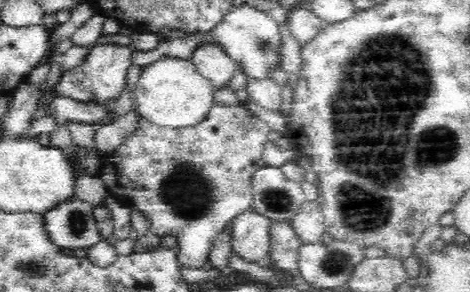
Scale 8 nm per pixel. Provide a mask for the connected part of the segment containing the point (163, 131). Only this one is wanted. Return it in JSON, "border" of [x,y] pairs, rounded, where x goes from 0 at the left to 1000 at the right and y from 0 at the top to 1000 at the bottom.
{"border":[[[457,360],[447,366],[445,380],[438,384],[436,408],[428,411],[426,421],[413,425],[404,435],[368,438],[353,432],[334,432],[321,418],[313,401],[298,394],[291,384],[291,404],[298,421],[294,435],[262,483],[257,500],[251,500],[232,534],[219,538],[219,558],[215,558],[215,579],[204,596],[211,616],[223,630],[223,644],[232,668],[240,668],[260,695],[266,695],[279,723],[296,723],[304,729],[304,740],[317,753],[323,771],[317,791],[304,812],[291,815],[294,849],[317,856],[330,846],[345,812],[351,805],[364,805],[377,815],[379,860],[377,880],[385,918],[438,918],[443,901],[445,860],[449,860],[449,839],[464,798],[470,798],[479,777],[496,757],[500,736],[526,726],[536,709],[538,661],[536,661],[536,610],[538,599],[566,572],[560,555],[562,510],[568,486],[572,486],[572,455],[579,445],[568,432],[564,414],[555,411],[523,363],[504,366],[474,366],[474,360]]]}

